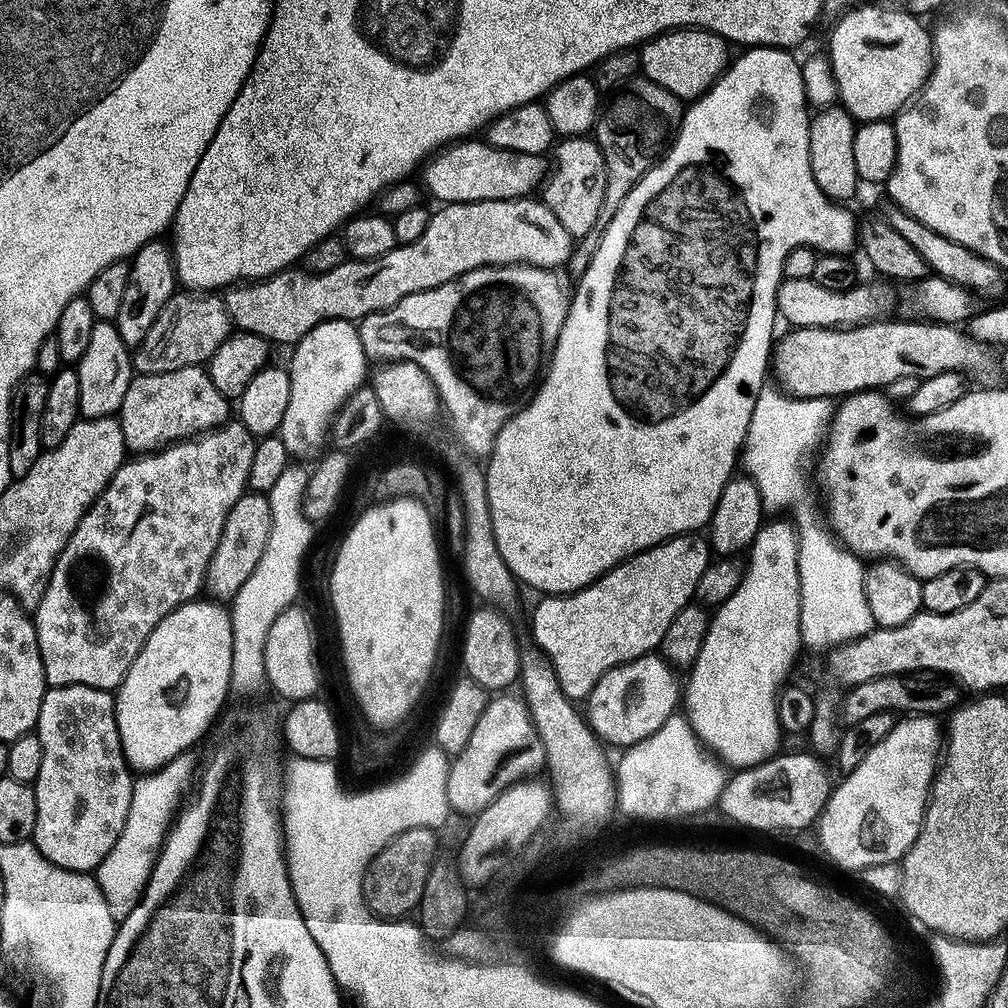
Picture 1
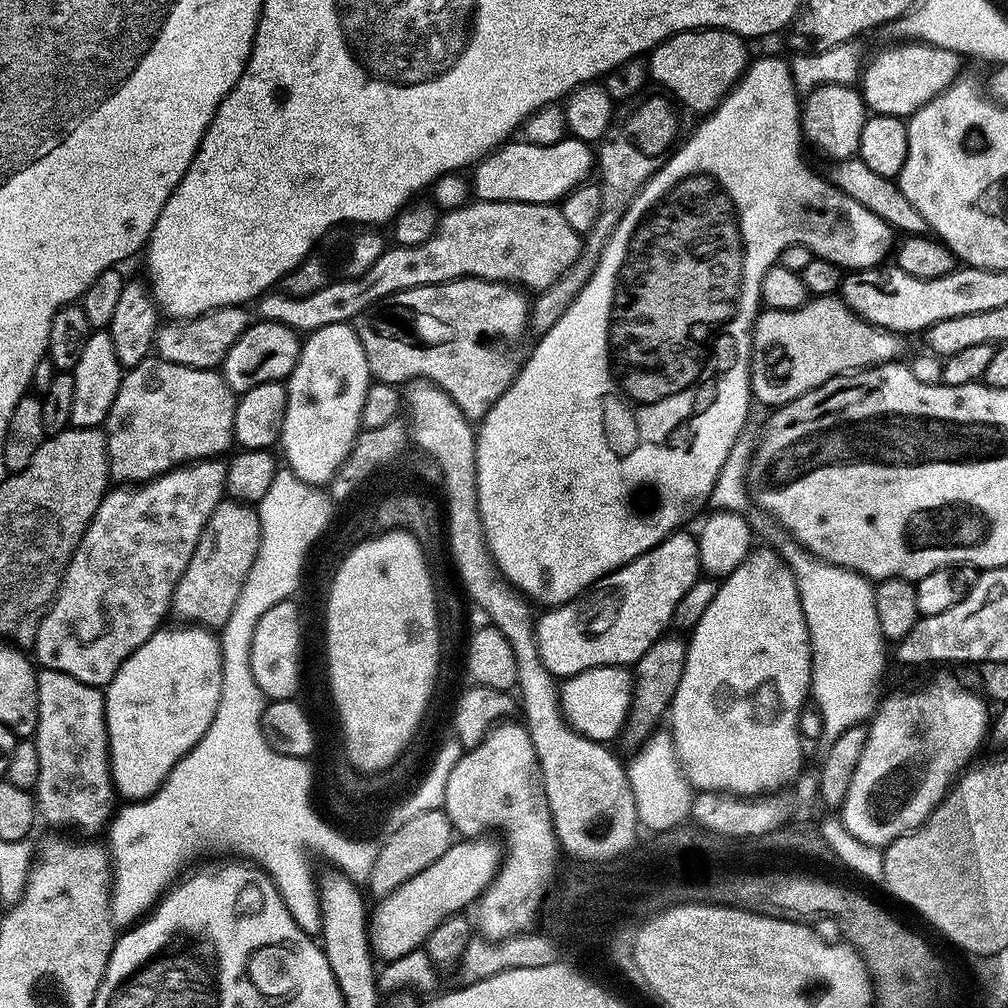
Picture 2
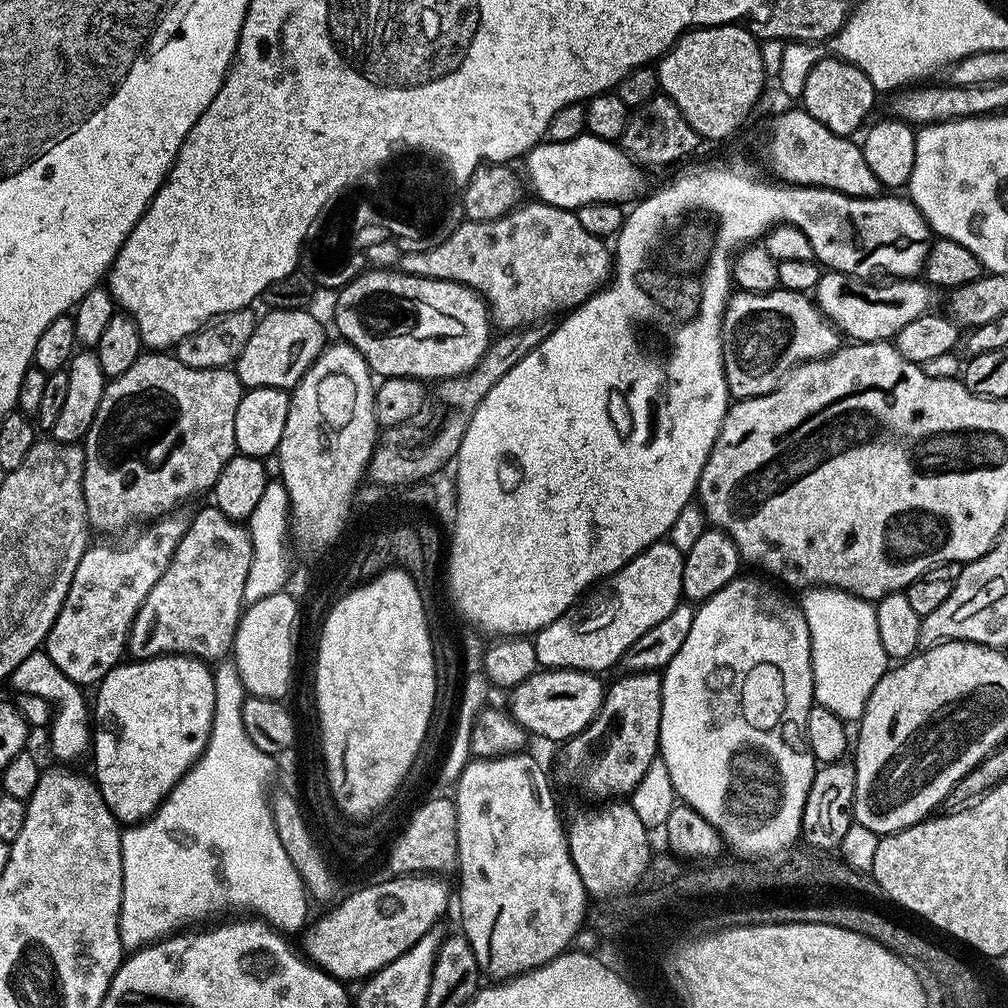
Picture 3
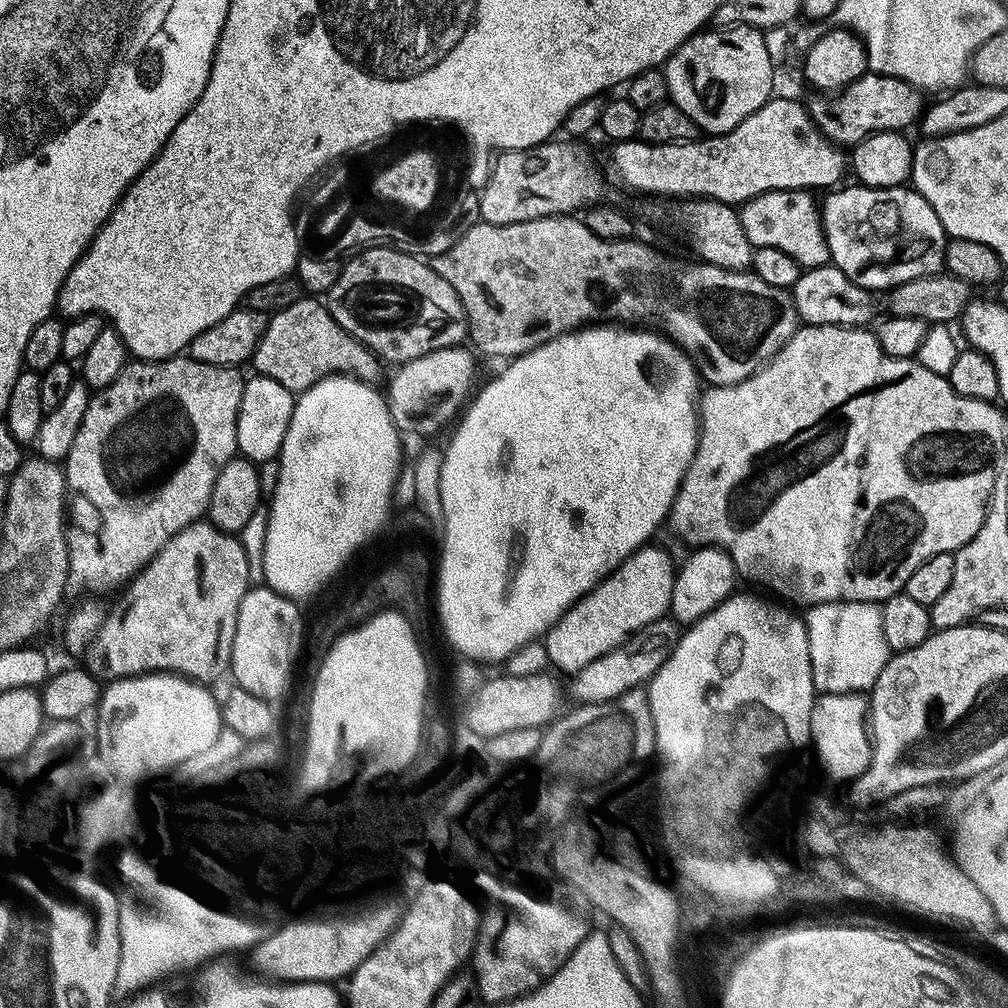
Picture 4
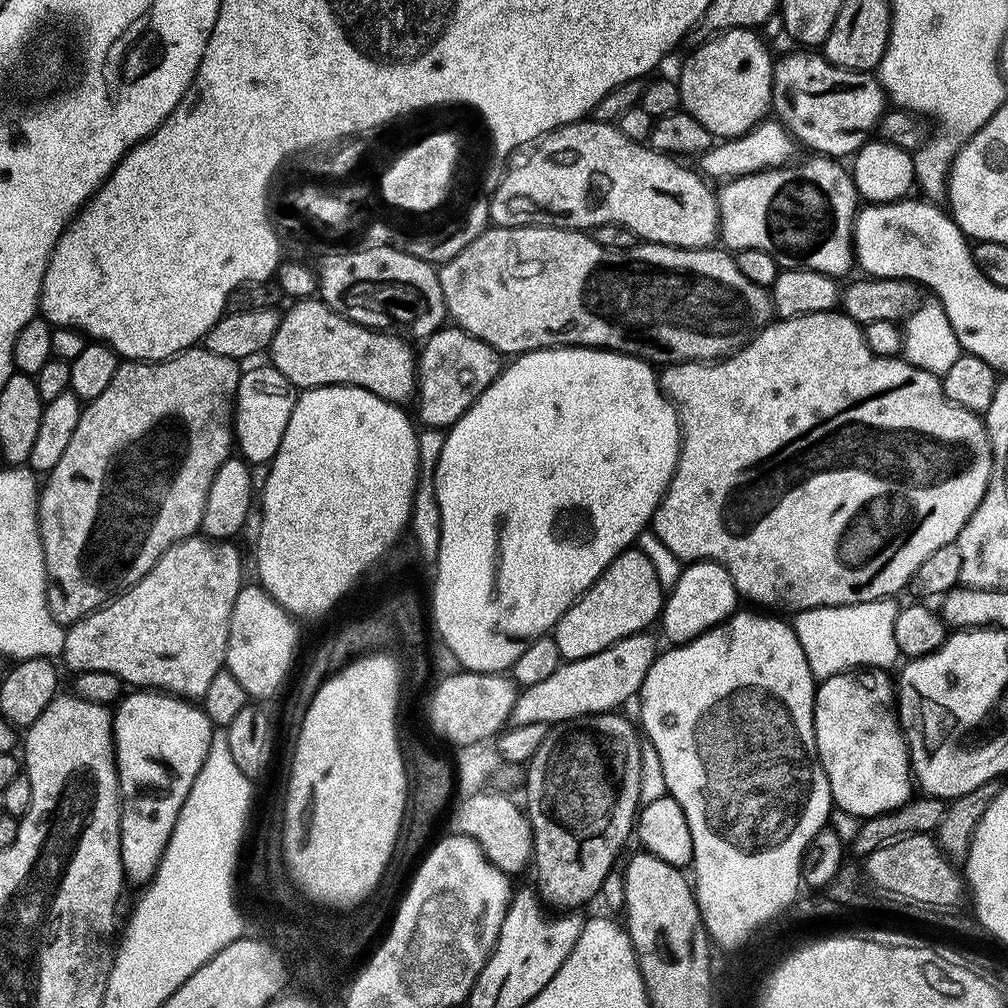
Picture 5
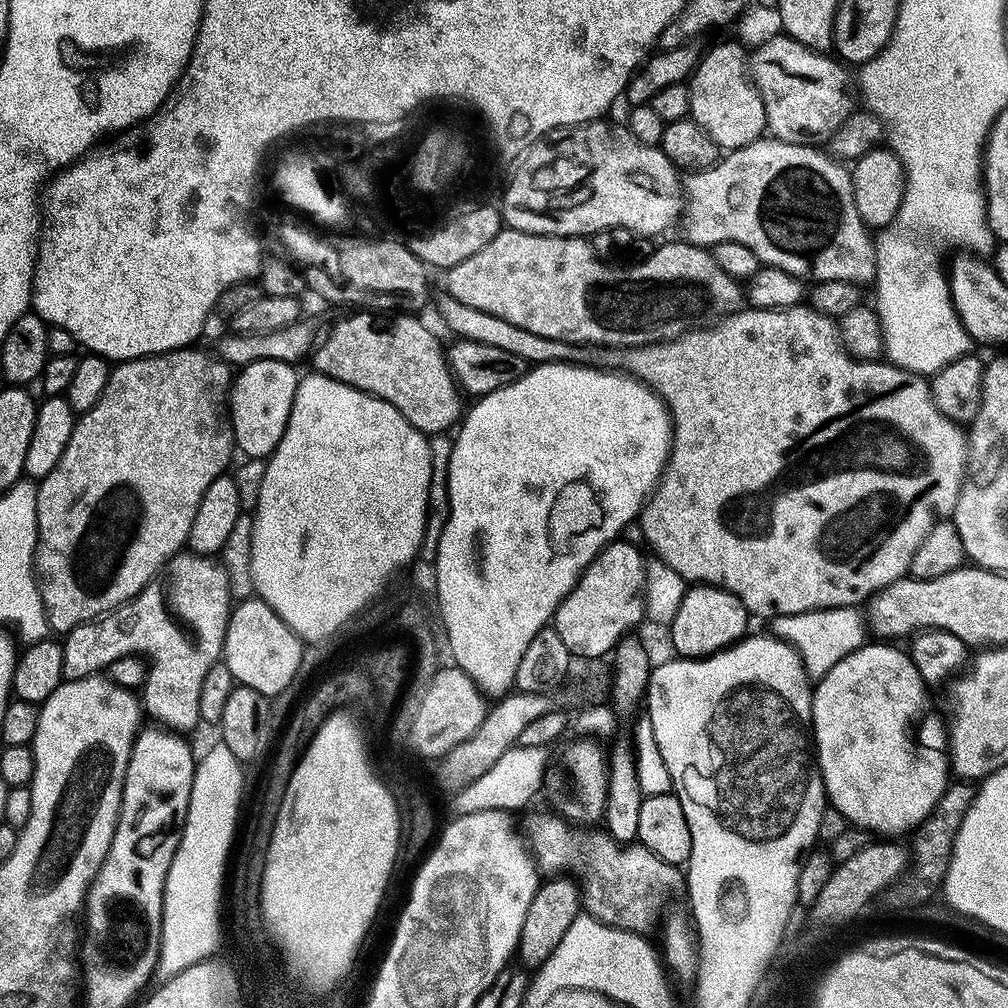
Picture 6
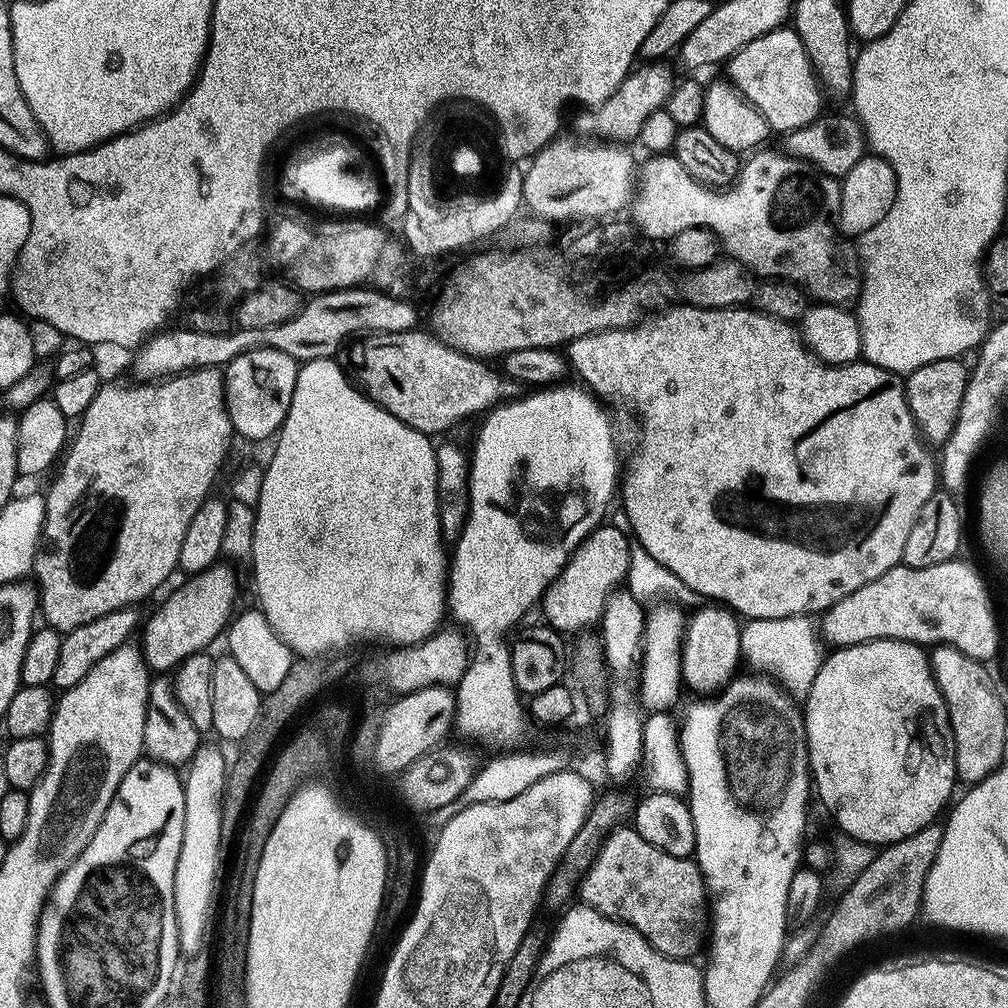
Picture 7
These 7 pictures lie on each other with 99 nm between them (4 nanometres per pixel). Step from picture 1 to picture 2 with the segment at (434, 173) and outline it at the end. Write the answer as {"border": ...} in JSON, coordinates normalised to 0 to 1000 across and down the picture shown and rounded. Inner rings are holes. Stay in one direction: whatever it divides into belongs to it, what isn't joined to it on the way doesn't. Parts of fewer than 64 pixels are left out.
{"border":[[[561,137],[550,141],[550,145],[530,145],[523,141],[508,143],[501,141],[495,147],[484,152],[467,168],[466,187],[473,199],[501,198],[502,200],[518,200],[519,202],[547,202],[559,199],[563,191],[568,190],[572,185],[580,182],[583,175],[589,171],[589,151],[577,139]]]}

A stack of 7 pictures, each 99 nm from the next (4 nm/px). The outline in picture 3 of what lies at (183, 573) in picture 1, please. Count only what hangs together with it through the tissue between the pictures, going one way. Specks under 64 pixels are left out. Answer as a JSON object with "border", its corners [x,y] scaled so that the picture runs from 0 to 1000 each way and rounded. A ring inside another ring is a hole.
{"border":[[[168,510],[148,519],[136,536],[120,544],[92,539],[83,545],[77,565],[73,565],[65,597],[62,597],[62,605],[58,605],[58,613],[46,636],[50,657],[54,657],[65,673],[80,681],[95,681],[120,656],[133,613],[145,589],[149,589],[153,577],[157,577],[165,565],[184,523],[184,513]]]}

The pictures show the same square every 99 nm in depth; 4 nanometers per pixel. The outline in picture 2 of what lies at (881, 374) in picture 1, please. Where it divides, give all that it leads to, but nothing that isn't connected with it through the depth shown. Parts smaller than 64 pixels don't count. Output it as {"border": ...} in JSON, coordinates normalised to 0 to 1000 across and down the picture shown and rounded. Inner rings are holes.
{"border":[[[811,294],[803,297],[795,306],[788,308],[755,309],[746,324],[746,352],[742,355],[742,377],[746,381],[746,391],[751,398],[773,403],[783,401],[788,395],[808,387],[826,377],[827,374],[851,369],[855,365],[866,365],[868,361],[884,361],[894,356],[897,341],[888,329],[880,329],[861,321],[854,313],[848,313],[833,297],[828,294]]]}

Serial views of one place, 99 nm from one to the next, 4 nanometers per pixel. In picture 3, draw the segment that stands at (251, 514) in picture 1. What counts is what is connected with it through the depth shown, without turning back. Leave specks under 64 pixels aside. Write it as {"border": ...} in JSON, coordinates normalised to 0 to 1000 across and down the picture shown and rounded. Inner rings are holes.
{"border":[[[212,502],[205,503],[191,516],[186,517],[165,565],[157,577],[153,577],[133,613],[125,636],[126,650],[132,656],[153,655],[157,651],[189,651],[191,655],[218,657],[230,646],[234,622],[238,620],[238,608],[243,602],[242,586],[244,569],[248,569],[250,557],[250,533],[239,517],[224,514],[224,510]]]}

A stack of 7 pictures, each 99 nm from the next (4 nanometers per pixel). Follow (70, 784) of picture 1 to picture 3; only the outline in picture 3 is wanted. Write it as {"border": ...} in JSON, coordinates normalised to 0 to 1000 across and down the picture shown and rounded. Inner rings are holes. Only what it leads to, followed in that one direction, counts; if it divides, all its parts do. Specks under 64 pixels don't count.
{"border":[[[41,645],[30,649],[28,653],[22,653],[11,664],[12,679],[24,690],[40,690],[54,700],[54,709],[50,714],[52,722],[52,746],[57,750],[57,755],[75,754],[79,749],[86,747],[89,742],[89,718],[83,713],[88,713],[89,698],[83,695],[80,680],[74,679],[54,657],[50,657],[47,646]]]}

